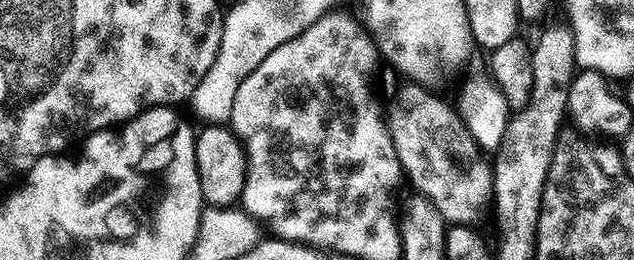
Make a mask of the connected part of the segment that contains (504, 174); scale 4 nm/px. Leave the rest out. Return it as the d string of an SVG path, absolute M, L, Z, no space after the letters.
M565 22L558 23L555 27L546 27L538 35L538 40L532 43L532 50L529 52L532 83L531 83L531 95L528 97L527 105L521 111L517 112L509 120L510 124L506 127L506 132L502 135L502 144L498 147L498 156L492 159L492 203L493 206L498 206L498 231L500 237L534 237L535 225L538 223L538 210L541 207L542 190L544 189L544 181L546 180L546 174L550 168L550 164L554 162L556 154L556 146L554 142L558 139L558 126L562 123L562 115L564 119L564 112L567 110L566 102L568 101L568 93L570 92L570 83L573 81L576 74L576 64L574 61L574 33L570 30L569 26Z

